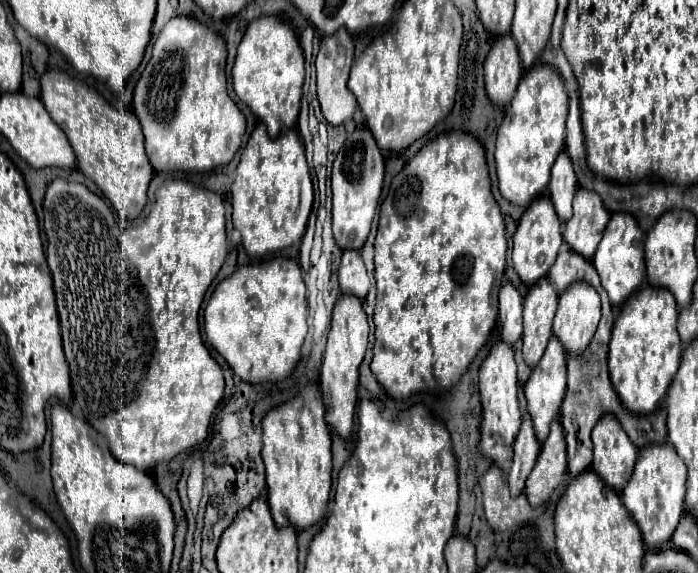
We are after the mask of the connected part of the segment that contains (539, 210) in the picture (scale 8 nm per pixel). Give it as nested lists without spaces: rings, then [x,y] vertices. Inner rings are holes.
[[[540,196],[522,214],[522,218],[518,222],[518,228],[516,228],[516,234],[514,234],[514,246],[512,246],[512,262],[514,262],[514,268],[516,268],[520,280],[526,286],[532,286],[542,276],[548,274],[550,266],[554,264],[554,258],[558,254],[560,244],[562,244],[560,218],[558,218],[558,214],[556,214],[550,198],[548,196]]]

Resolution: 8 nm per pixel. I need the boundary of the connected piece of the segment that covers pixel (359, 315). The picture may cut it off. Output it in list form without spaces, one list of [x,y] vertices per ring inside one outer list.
[[[340,294],[340,298],[334,304],[332,312],[332,324],[328,330],[328,342],[326,352],[322,360],[320,370],[320,390],[326,406],[326,422],[342,436],[348,438],[352,432],[352,418],[356,408],[356,388],[358,388],[358,366],[364,358],[368,344],[368,316],[364,312],[360,298],[346,298],[346,294]]]

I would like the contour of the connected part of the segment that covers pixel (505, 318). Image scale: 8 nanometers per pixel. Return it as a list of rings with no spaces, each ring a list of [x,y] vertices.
[[[510,280],[504,282],[500,290],[500,312],[498,312],[500,324],[502,324],[502,338],[510,344],[514,344],[522,336],[522,296],[514,288]]]

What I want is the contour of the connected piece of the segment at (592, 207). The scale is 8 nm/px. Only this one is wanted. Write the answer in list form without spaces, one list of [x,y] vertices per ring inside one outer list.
[[[580,188],[574,196],[574,214],[564,224],[566,244],[584,258],[592,258],[608,220],[610,212],[604,208],[600,196]]]

